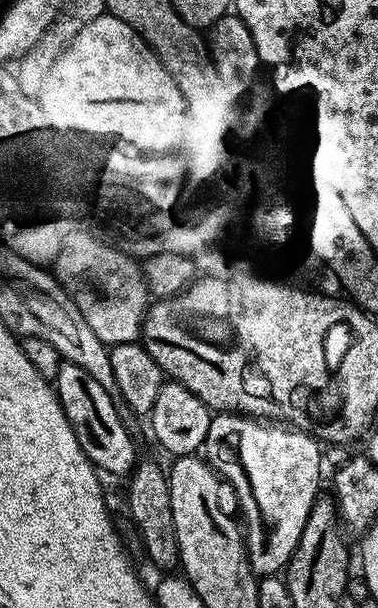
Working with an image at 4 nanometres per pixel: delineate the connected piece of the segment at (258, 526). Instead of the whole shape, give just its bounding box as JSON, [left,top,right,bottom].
[204,412,320,577]

